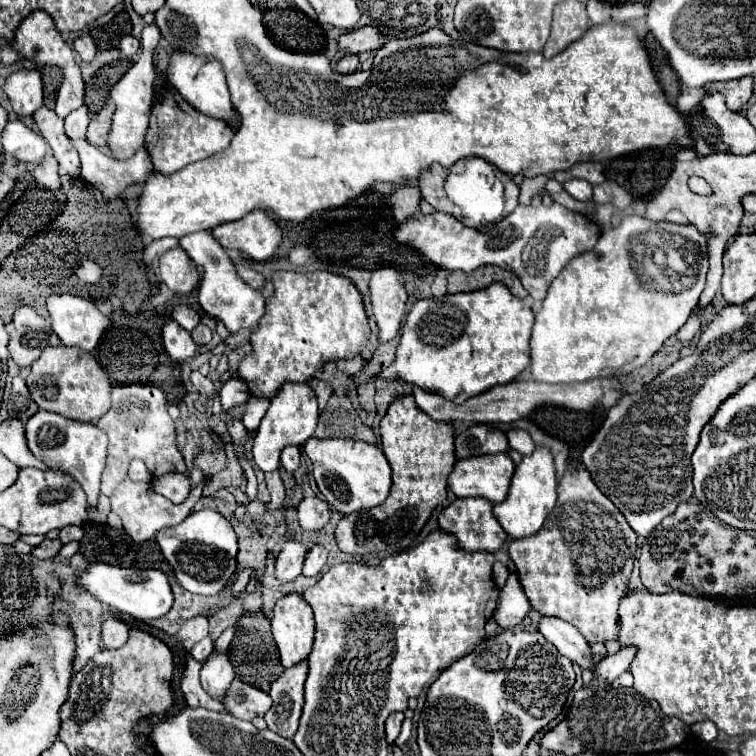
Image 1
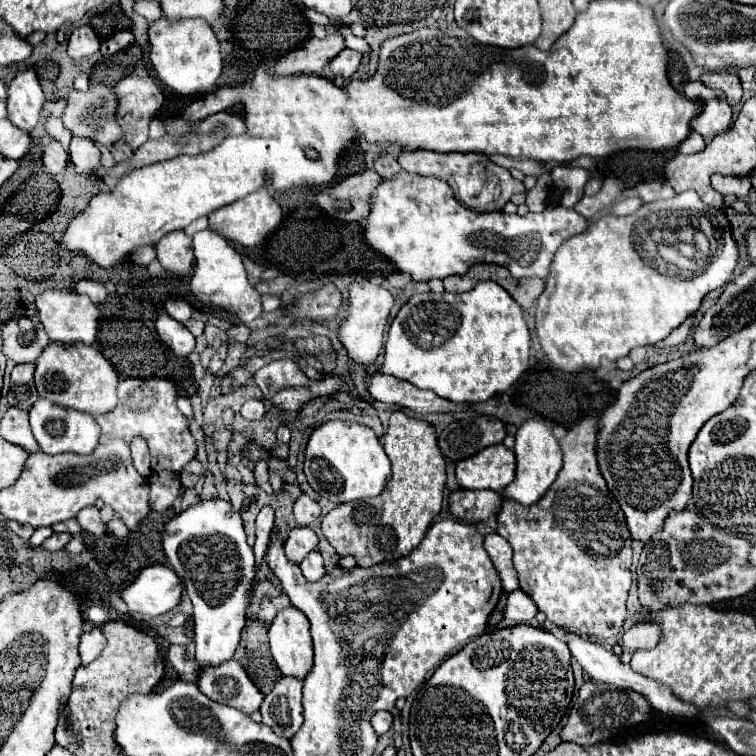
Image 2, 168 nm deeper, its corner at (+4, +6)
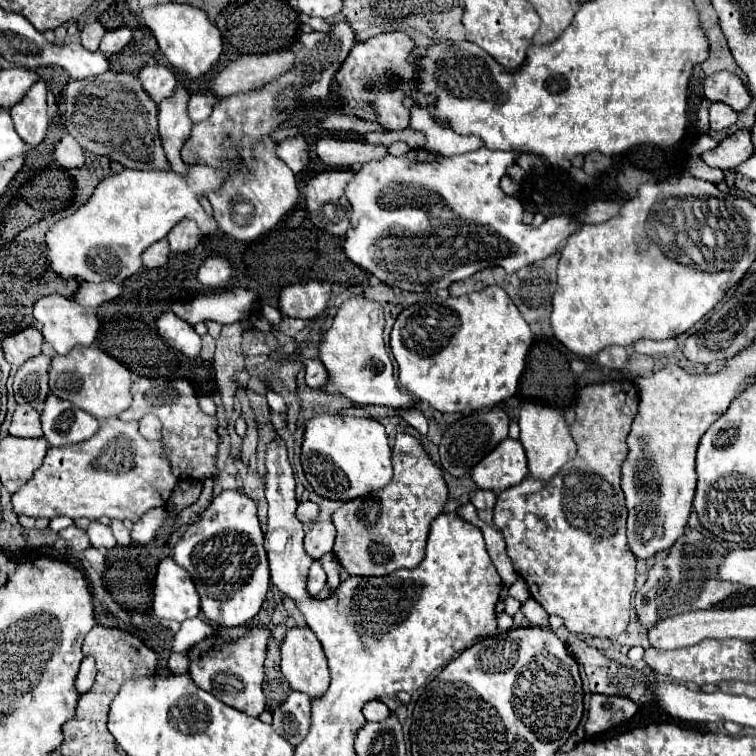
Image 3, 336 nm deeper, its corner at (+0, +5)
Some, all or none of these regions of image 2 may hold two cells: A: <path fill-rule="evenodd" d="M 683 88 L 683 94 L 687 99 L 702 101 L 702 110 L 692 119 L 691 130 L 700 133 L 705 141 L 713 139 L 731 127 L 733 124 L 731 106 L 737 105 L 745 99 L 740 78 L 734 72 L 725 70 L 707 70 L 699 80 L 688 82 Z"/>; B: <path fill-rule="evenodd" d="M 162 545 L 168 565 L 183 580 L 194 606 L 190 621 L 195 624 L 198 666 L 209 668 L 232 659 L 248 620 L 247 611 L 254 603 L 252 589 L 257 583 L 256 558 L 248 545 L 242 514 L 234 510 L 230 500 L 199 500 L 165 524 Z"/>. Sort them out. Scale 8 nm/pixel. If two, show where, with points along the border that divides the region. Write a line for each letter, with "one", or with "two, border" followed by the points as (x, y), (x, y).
A: two, border (698, 80), (707, 87), (719, 89), (725, 95), (726, 101), (731, 105)
B: one

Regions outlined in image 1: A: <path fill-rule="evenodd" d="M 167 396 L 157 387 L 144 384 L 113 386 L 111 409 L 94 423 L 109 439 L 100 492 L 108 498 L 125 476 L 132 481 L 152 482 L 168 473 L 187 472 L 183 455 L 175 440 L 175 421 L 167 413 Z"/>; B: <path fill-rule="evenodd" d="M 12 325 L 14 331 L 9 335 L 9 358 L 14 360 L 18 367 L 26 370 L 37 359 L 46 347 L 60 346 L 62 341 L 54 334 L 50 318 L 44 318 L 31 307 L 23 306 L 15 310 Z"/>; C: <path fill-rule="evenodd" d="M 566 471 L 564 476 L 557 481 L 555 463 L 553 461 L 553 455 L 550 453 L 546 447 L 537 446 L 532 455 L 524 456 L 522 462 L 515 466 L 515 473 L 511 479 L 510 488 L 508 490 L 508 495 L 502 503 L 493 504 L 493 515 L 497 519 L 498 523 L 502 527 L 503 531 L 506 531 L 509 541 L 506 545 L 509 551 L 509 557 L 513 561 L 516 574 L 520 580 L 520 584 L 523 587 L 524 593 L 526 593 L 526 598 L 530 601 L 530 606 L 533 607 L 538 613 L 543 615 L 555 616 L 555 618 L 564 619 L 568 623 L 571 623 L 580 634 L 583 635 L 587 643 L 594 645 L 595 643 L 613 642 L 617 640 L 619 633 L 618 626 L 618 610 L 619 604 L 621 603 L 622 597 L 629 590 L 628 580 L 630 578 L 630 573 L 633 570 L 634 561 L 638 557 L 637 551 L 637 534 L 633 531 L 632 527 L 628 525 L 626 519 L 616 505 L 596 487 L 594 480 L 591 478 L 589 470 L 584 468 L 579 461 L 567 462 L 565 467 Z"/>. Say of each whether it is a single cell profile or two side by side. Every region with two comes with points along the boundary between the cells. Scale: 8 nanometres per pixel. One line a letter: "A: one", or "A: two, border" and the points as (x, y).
A: two, border (127, 475), (126, 472), (129, 464), (135, 458), (139, 458), (152, 478)
B: one
C: two, border (558, 481), (556, 484), (555, 504), (545, 517), (541, 527), (533, 534), (509, 541)

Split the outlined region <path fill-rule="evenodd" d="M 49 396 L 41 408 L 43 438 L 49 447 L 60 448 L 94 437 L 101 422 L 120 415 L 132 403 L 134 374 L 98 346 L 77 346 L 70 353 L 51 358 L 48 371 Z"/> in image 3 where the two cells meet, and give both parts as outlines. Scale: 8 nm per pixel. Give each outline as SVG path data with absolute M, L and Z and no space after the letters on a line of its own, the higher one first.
M96 344L90 347L77 346L64 355L56 353L51 358L48 377L49 393L72 402L74 406L88 412L99 422L114 416L118 417L130 407L133 400L131 384L135 378L134 374Z
M49 393L41 408L43 438L49 447L60 448L94 437L101 422L67 400Z

